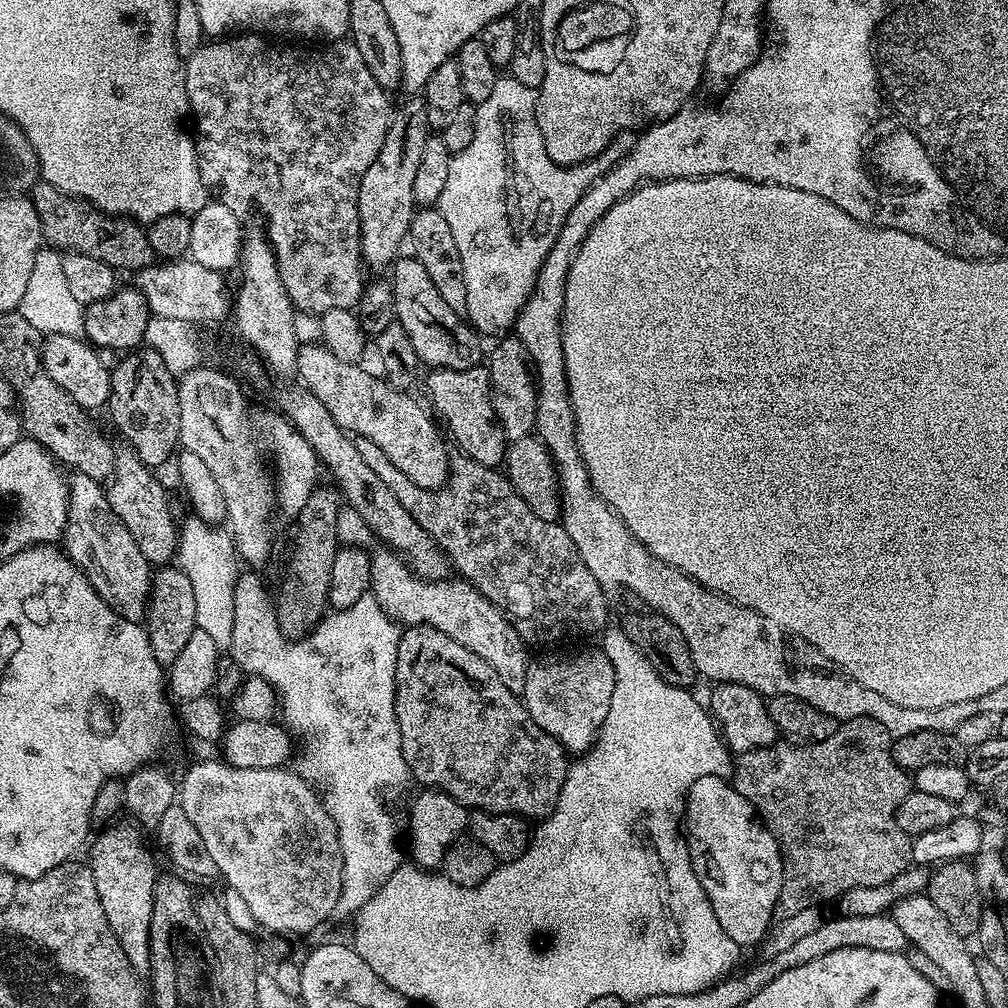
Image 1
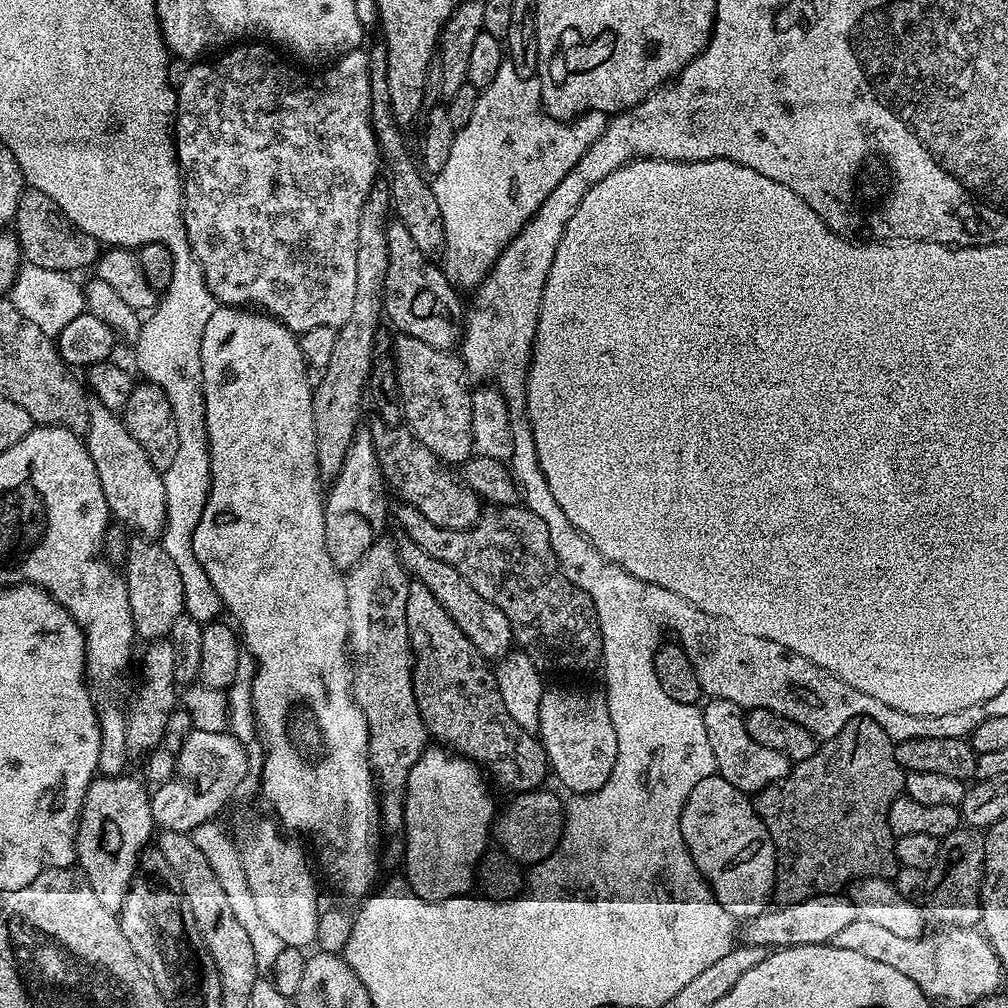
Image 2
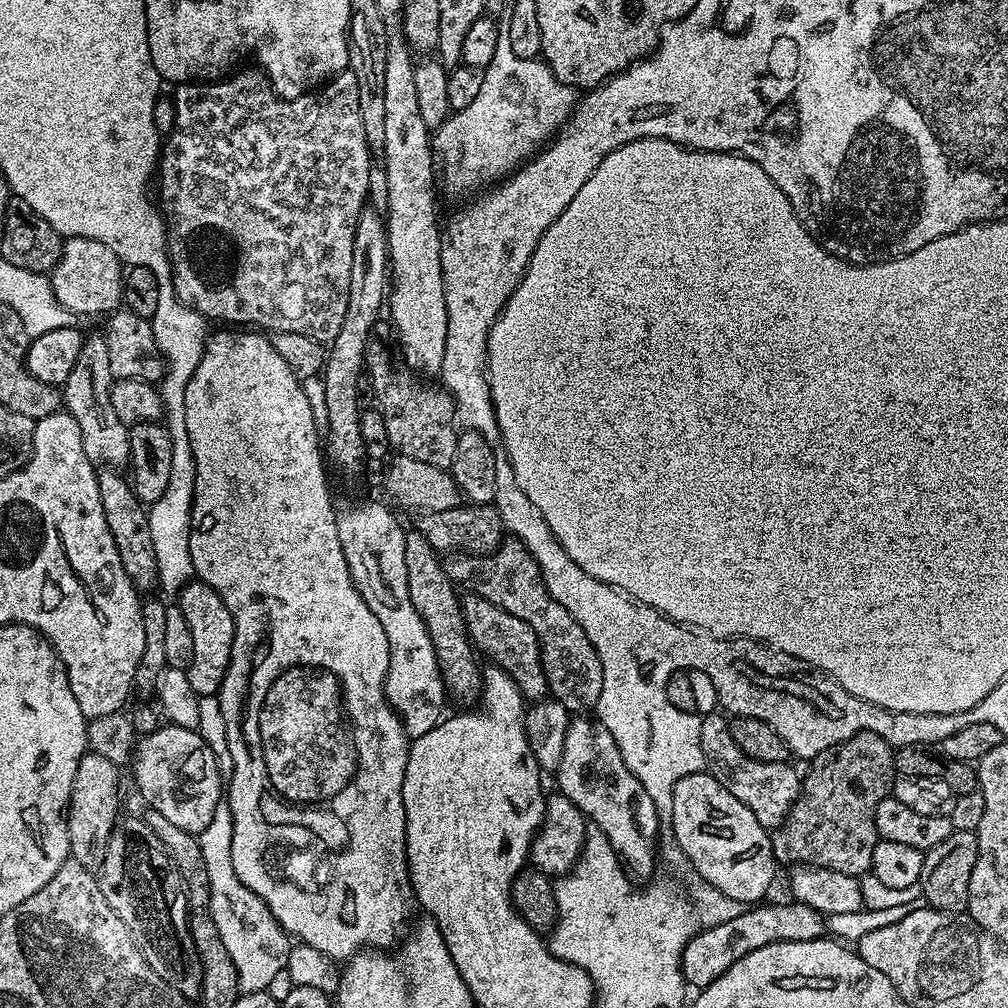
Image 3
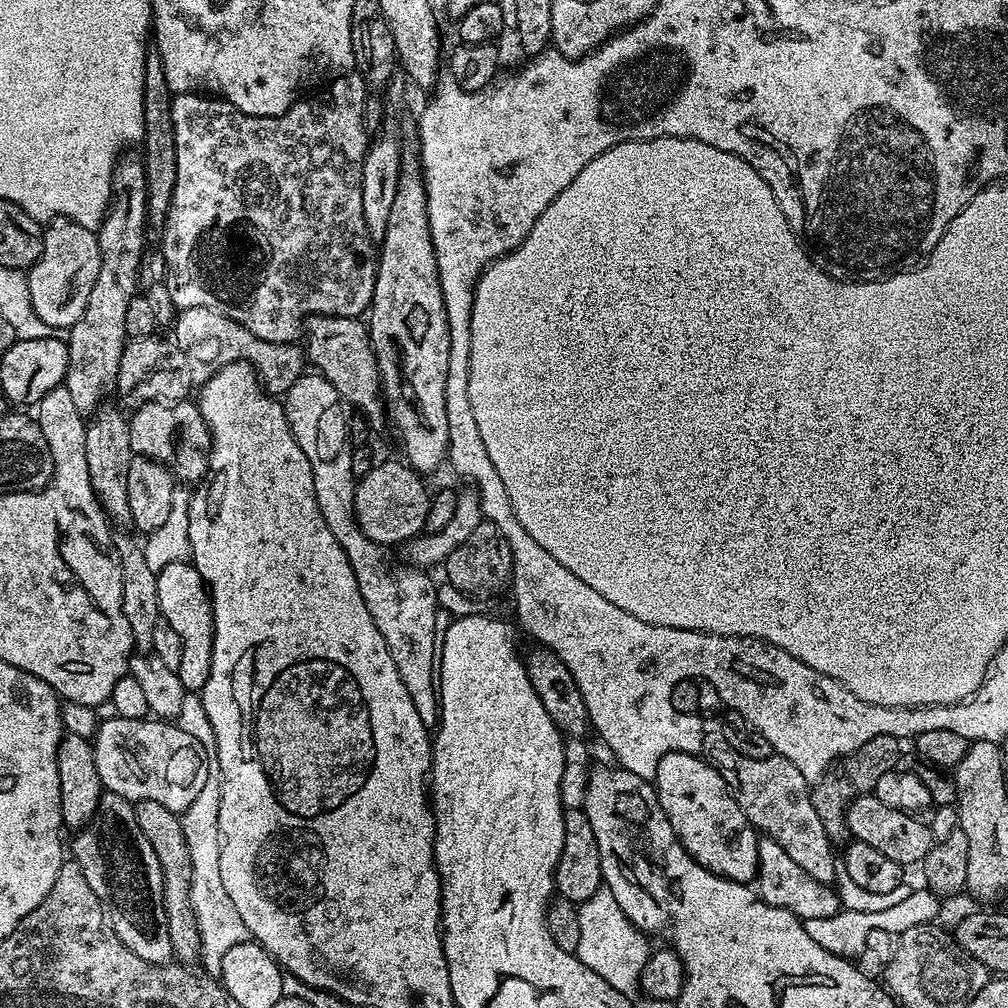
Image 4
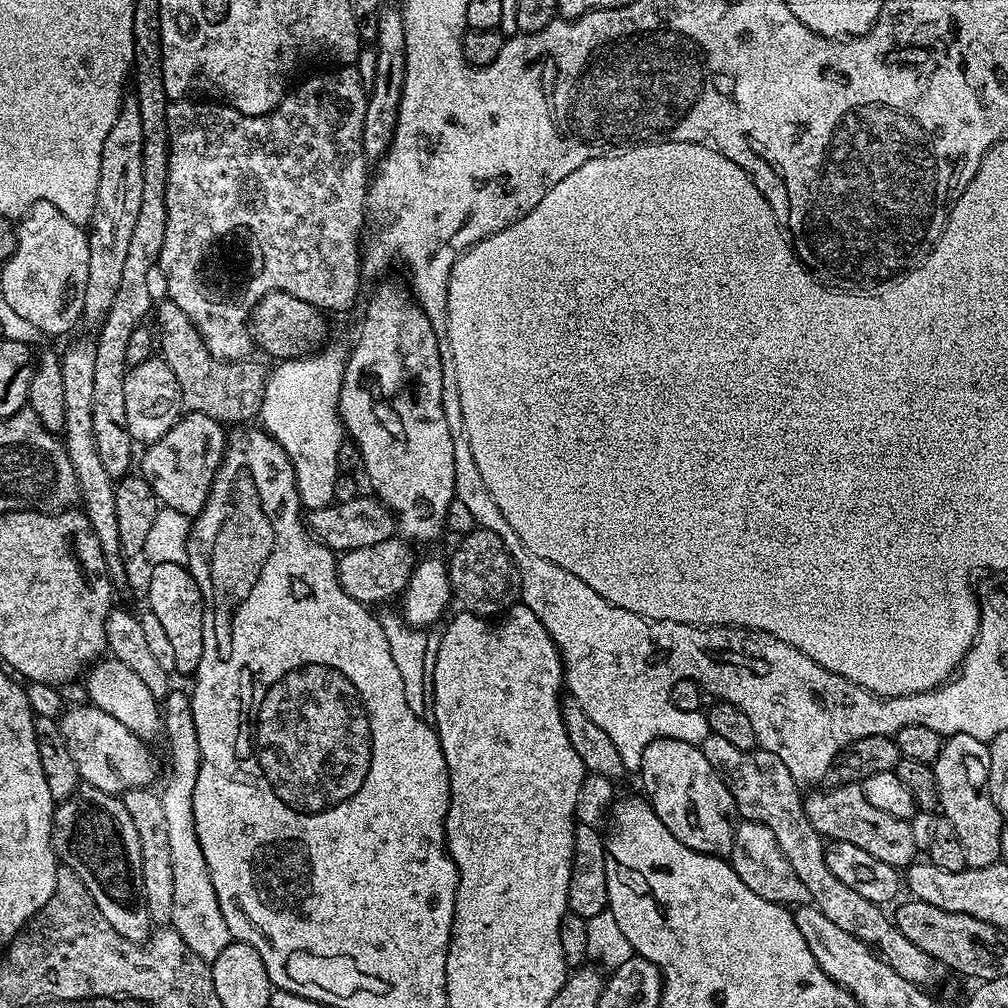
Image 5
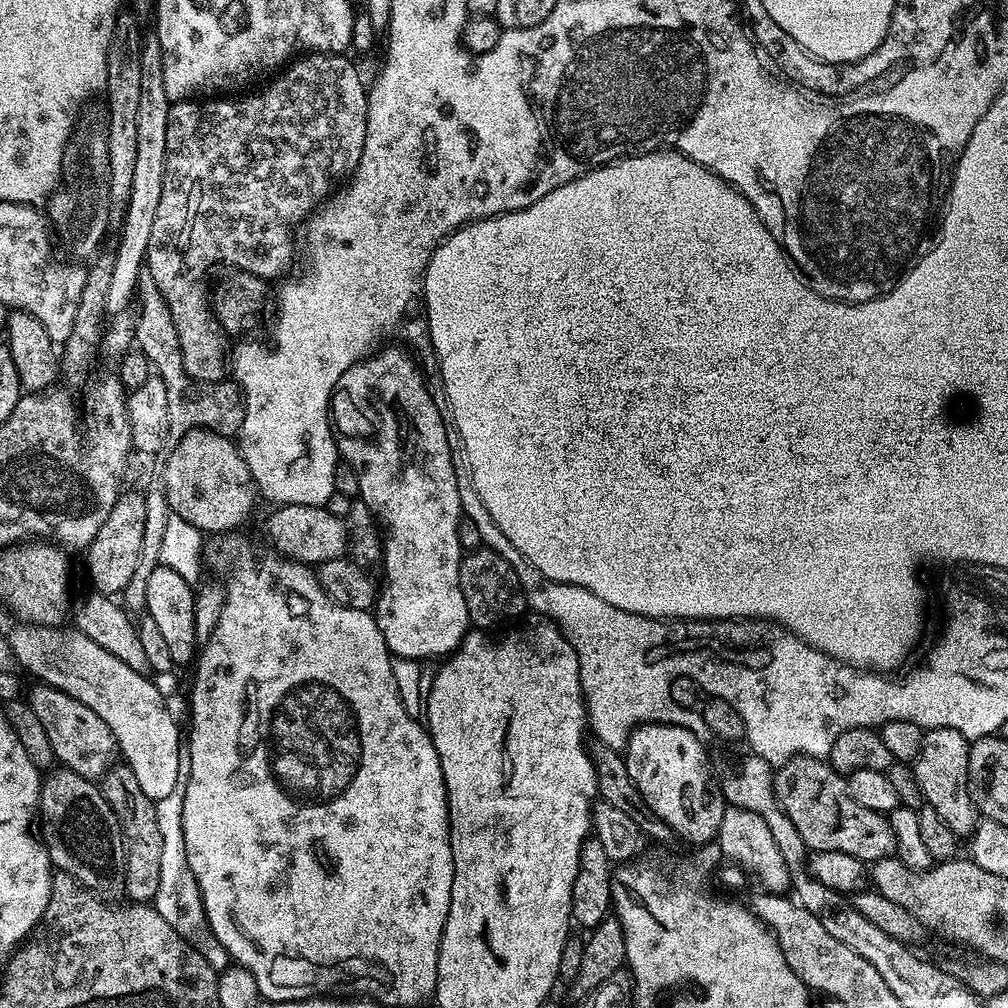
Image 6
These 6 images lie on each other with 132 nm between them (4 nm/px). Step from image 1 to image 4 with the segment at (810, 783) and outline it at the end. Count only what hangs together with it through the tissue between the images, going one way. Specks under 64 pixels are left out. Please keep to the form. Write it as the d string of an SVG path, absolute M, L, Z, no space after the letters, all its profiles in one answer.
M889 736L870 738L866 746L828 765L820 781L811 785L814 810L818 810L818 818L833 842L840 842L840 839L848 836L848 823L844 815L848 813L852 801L859 796L869 795L875 789L878 778L882 778L882 774L893 771L899 765L896 763L900 760L900 748L902 748L901 741Z

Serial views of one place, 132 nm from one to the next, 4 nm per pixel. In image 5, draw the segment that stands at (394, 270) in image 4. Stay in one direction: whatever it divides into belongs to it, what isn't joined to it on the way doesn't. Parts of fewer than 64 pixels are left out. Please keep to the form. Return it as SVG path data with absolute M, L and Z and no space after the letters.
M384 284L373 294L360 324L356 345L352 353L347 353L344 376L340 379L340 421L361 451L362 472L372 479L371 491L396 517L399 535L413 542L436 540L443 534L456 500L456 471L454 438L442 410L445 361L445 357L440 356L442 340L424 309L405 292L396 284Z

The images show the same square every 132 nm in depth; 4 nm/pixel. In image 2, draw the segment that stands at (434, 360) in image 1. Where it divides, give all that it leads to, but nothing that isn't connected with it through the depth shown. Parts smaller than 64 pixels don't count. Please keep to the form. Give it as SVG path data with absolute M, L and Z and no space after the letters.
M398 219L389 223L386 242L388 269L384 287L384 310L387 319L392 319L391 327L397 333L418 338L418 342L426 342L426 346L455 349L462 339L462 328L458 323L462 304L460 308L460 300L456 297L459 296L457 289L445 278L443 267L439 263L431 264L428 261L431 260L429 253L418 250L414 238L410 238L410 230L406 230L406 226L402 226Z

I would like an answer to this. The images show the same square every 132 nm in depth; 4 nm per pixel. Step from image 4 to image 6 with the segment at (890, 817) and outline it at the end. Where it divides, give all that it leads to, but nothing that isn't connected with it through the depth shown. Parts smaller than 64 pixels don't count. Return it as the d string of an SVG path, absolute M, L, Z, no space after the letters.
M791 756L784 764L779 765L775 769L774 779L776 781L776 801L780 803L780 808L790 818L790 822L794 822L794 830L798 830L798 834L802 834L802 842L805 849L813 852L818 851L841 851L844 854L853 855L856 860L861 862L871 862L874 860L881 860L884 856L893 855L896 847L896 836L892 833L892 825L888 823L887 815L883 812L875 812L874 810L866 810L866 806L858 806L858 802L854 802L854 798L850 798L848 793L848 785L845 777L837 772L831 764L825 762L819 756Z

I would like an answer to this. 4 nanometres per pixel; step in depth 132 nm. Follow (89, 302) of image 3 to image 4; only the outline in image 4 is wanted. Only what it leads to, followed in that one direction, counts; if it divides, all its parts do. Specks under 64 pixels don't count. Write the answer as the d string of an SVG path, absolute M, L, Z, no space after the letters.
M53 219L44 228L42 254L26 272L34 314L38 314L46 326L54 326L57 330L71 328L78 318L82 318L82 310L86 310L86 298L90 298L90 290L94 290L99 265L96 232L86 226L78 226L78 222L73 220Z

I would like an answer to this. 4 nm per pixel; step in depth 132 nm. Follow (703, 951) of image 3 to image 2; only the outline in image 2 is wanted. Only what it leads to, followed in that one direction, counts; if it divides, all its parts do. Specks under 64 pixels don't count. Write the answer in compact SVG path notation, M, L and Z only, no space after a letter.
M847 895L811 896L802 902L769 907L765 911L759 912L752 920L743 921L738 928L738 940L741 945L762 946L769 950L831 944L834 934L839 934L857 918L856 907L852 905Z

